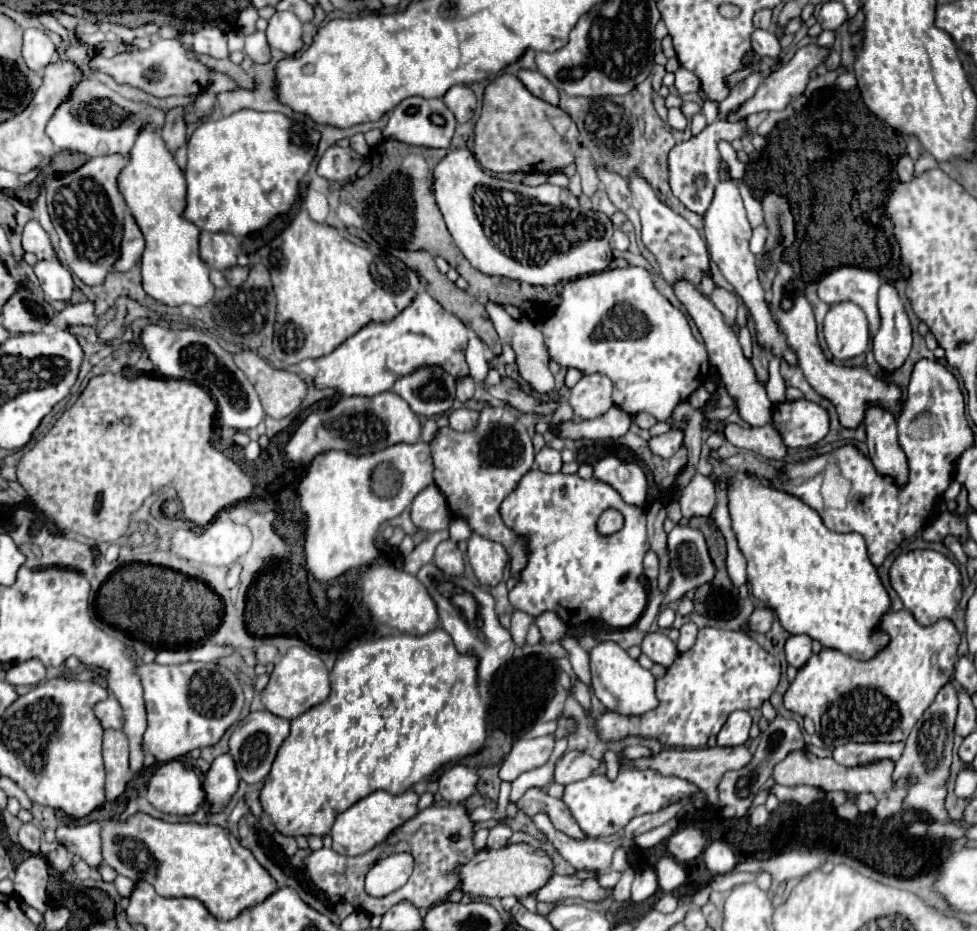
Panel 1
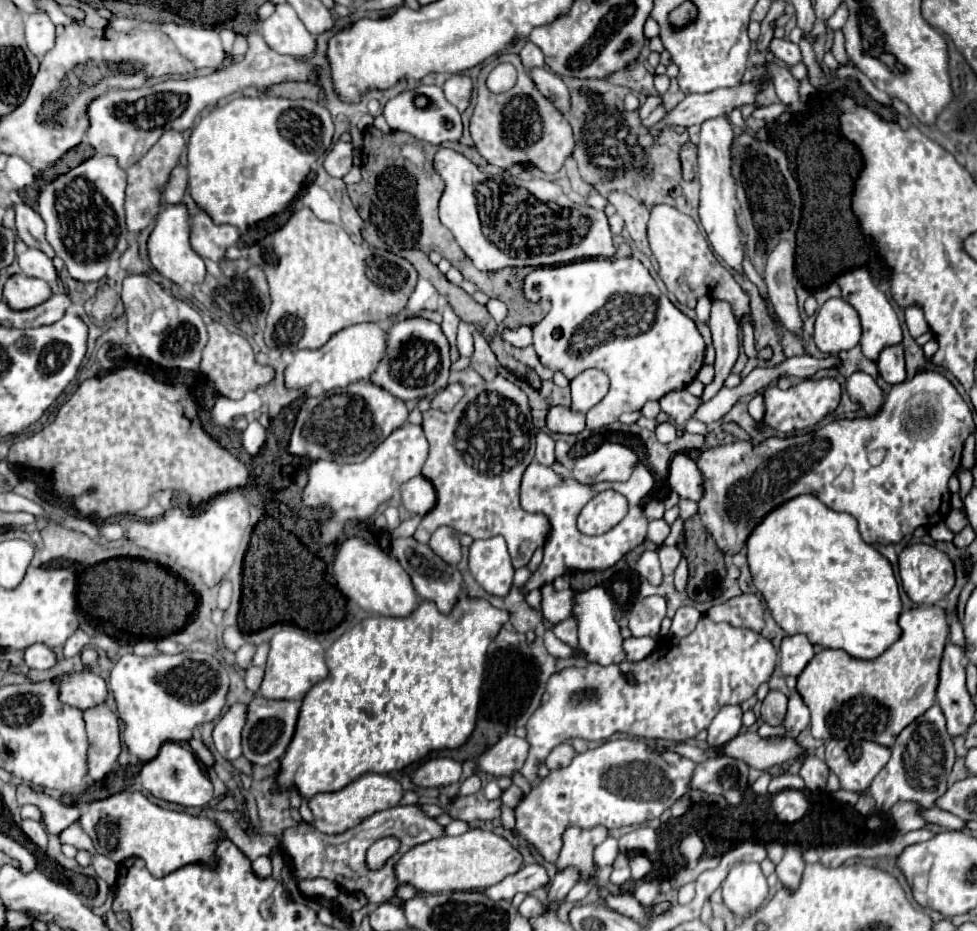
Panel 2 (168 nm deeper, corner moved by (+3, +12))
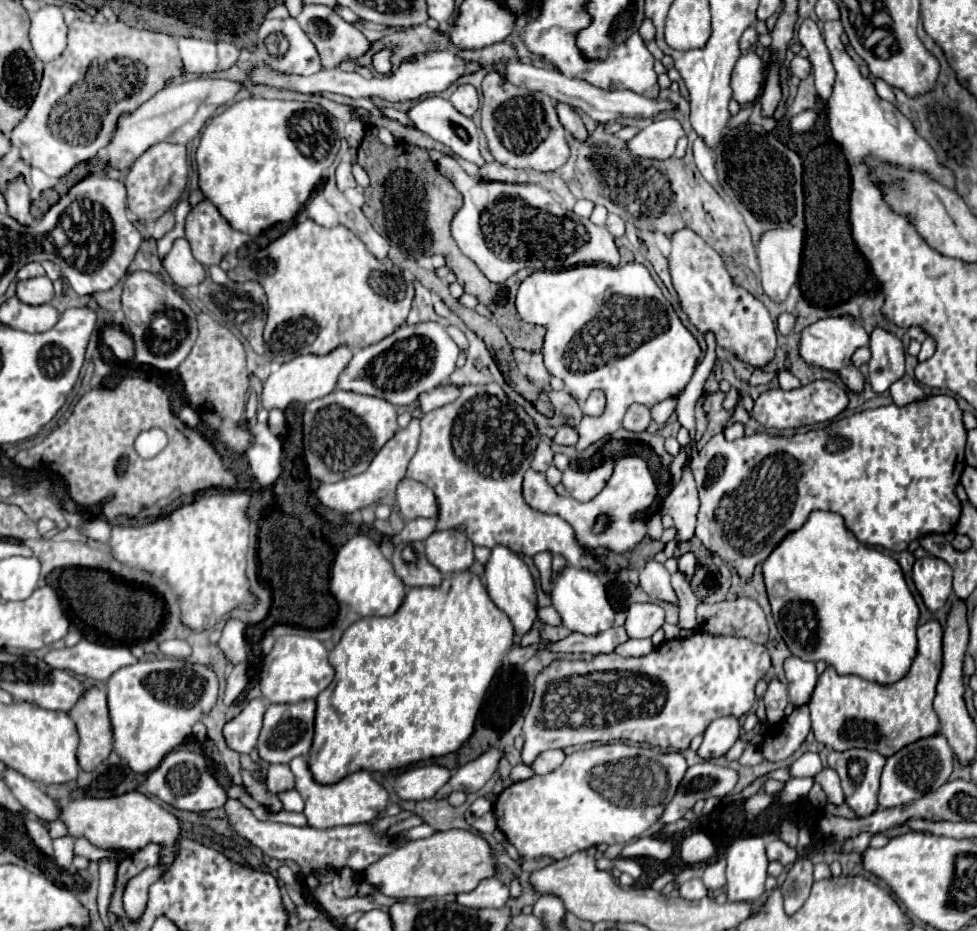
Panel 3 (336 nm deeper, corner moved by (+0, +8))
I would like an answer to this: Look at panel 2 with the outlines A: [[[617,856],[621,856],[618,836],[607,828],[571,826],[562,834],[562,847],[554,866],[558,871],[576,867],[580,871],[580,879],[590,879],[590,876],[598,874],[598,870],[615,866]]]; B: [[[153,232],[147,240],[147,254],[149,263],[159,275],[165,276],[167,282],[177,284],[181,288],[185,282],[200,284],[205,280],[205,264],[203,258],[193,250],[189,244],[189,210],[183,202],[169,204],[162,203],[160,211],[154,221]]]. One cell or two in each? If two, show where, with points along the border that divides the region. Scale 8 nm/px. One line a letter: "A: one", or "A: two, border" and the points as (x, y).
A: two, border (612, 833), (593, 851), (593, 864), (597, 870)
B: one

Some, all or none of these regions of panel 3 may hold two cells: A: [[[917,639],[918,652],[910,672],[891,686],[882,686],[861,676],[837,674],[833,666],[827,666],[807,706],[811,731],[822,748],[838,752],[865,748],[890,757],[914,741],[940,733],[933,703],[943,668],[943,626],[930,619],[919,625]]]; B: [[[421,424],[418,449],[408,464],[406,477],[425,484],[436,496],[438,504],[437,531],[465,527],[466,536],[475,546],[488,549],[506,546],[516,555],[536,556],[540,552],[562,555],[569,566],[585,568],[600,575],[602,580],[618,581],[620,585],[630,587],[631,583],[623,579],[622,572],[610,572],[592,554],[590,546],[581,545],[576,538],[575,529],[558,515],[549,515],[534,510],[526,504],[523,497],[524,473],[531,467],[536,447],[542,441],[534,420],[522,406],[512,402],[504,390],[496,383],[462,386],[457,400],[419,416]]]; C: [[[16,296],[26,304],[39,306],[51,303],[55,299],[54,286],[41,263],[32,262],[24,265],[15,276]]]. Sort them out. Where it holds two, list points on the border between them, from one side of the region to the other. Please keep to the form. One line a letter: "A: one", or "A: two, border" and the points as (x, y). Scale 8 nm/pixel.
A: one
B: one
C: two, border (44, 275), (37, 275), (17, 282)

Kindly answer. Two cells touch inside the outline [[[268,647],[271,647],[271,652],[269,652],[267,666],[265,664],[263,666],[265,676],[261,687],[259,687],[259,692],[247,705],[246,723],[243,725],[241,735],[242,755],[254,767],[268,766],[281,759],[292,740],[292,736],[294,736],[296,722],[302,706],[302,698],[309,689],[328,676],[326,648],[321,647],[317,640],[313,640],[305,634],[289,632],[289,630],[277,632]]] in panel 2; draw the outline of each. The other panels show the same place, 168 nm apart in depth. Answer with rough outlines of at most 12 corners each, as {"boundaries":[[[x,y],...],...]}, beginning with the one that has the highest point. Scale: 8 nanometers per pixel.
{"boundaries":[[[277,632],[263,698],[302,701],[328,676],[326,648]],[[255,695],[241,745],[254,767],[281,759],[302,701]]]}

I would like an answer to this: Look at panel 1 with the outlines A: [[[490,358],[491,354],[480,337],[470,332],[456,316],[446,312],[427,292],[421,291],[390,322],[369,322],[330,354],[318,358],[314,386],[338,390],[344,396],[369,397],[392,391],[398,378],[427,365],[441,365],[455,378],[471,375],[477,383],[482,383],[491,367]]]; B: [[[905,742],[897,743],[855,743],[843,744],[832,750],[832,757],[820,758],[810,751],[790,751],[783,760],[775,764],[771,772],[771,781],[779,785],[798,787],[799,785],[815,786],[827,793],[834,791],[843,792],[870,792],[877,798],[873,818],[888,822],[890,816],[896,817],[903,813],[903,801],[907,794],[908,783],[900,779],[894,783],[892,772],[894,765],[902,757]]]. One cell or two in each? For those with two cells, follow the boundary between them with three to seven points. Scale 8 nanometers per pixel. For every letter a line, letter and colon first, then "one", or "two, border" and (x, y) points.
A: two, border (470, 332), (464, 351), (465, 364), (469, 374)
B: two, border (830, 757), (845, 767), (861, 766), (886, 758), (895, 762)

